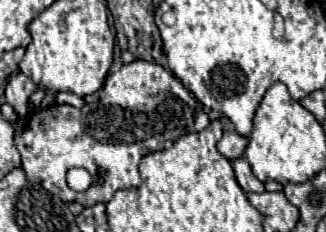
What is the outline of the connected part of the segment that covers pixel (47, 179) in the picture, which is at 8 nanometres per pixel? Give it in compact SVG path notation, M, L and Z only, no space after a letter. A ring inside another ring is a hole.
M142 59L132 61L130 65L122 65L120 71L108 73L104 83L104 99L102 103L90 103L82 109L70 107L70 105L52 105L48 109L38 109L30 113L28 123L24 125L22 133L16 135L16 149L22 155L22 169L30 181L38 181L44 189L50 189L50 193L62 197L66 203L80 203L82 207L90 207L96 203L108 203L110 197L118 189L138 189L140 185L140 173L138 165L140 159L146 153L164 149L166 143L172 145L180 137L194 133L194 109L196 109L196 97L162 65L148 63ZM72 167L84 167L94 177L94 183L88 191L76 193L66 183L66 171ZM98 167L102 167L106 173L100 181Z

